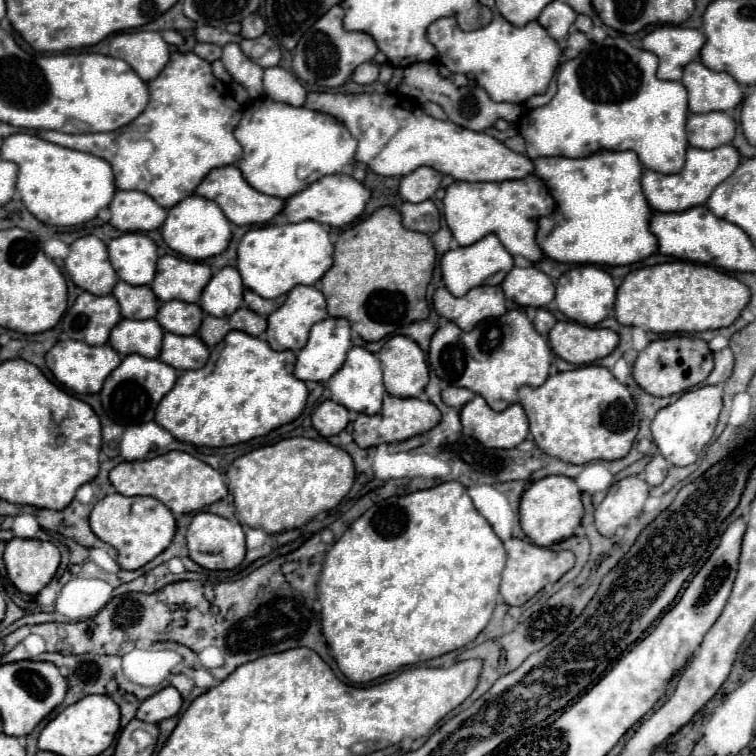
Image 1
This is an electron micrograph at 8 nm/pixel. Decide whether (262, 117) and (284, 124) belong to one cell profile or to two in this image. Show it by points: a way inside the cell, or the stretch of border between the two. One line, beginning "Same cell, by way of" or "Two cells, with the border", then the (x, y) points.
Same cell, by way of (275, 115)

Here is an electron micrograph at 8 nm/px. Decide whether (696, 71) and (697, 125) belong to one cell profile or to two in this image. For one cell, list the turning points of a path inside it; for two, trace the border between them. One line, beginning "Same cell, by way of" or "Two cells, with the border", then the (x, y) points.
Two cells, with the border (690, 114), (703, 114), (710, 113), (713, 111), (724, 111), (731, 113)

